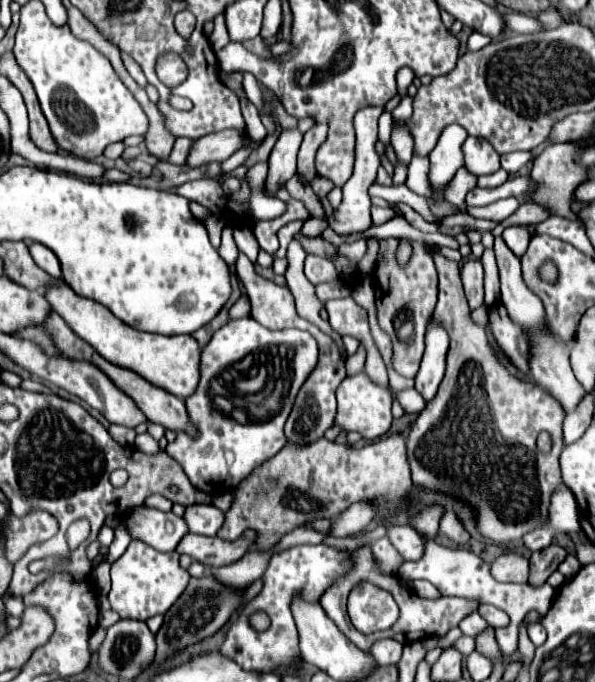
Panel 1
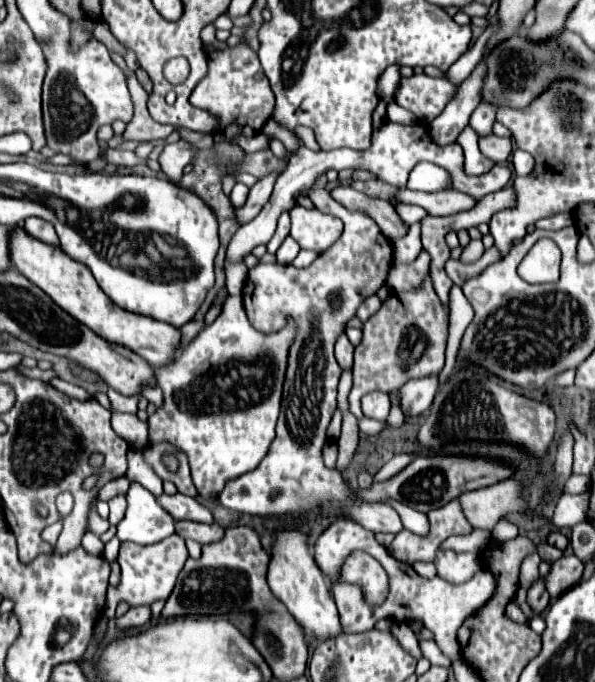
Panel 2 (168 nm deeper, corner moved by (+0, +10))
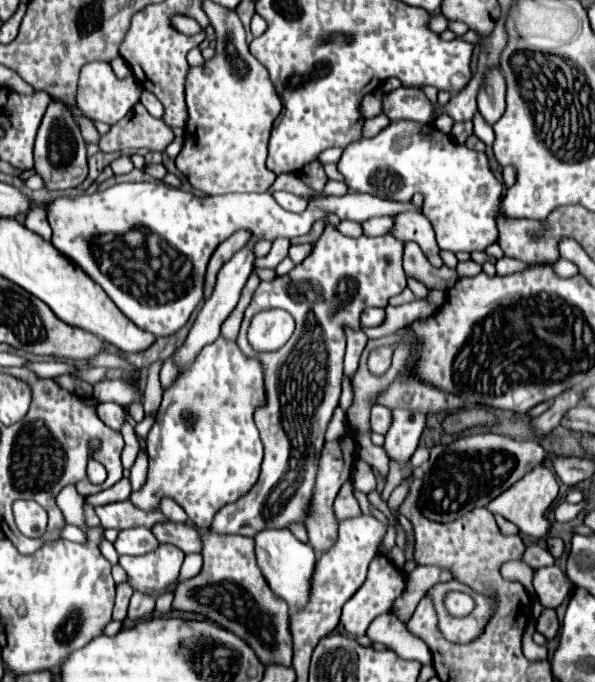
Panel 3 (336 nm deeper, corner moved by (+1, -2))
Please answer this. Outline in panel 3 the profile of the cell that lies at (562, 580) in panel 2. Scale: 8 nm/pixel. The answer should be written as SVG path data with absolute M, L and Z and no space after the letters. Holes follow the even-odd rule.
M548 566L534 572L534 590L544 608L558 608L570 596L572 582L558 566Z

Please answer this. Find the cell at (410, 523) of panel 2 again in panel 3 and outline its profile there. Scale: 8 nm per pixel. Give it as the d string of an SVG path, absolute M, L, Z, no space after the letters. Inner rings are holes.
M362 460L356 462L352 484L354 484L356 490L360 490L364 494L370 494L370 492L376 490L376 476L374 476L372 468L368 468L366 462L362 462Z

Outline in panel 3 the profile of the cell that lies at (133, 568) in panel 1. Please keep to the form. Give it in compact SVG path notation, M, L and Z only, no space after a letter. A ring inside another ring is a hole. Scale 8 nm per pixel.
M160 544L156 552L148 552L144 556L120 556L120 566L126 570L128 584L136 592L158 598L178 580L182 560L184 552L180 552L180 548Z

